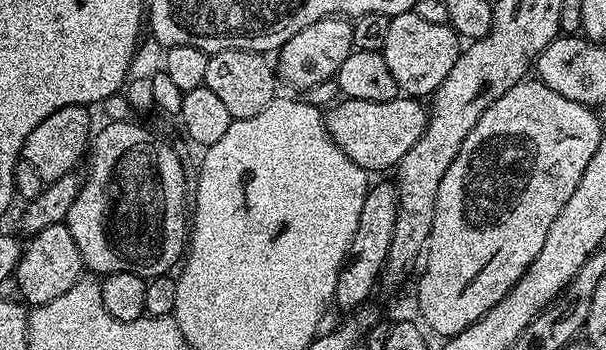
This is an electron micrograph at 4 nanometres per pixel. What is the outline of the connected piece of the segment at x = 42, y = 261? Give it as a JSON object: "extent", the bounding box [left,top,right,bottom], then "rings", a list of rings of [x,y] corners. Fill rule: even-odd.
{"extent":[16,223,84,307],"rings":[[[64,223],[44,227],[29,240],[30,242],[25,242],[22,257],[18,260],[16,281],[18,277],[17,296],[27,306],[33,307],[52,303],[52,299],[57,299],[64,295],[64,291],[69,291],[84,276],[84,266],[80,247],[76,247],[76,239],[72,239],[72,231],[68,231]]]}

